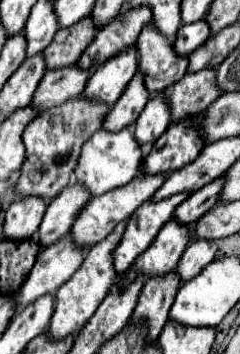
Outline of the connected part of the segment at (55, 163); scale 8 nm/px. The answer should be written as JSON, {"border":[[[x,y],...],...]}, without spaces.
{"border":[[[84,95],[68,99],[58,107],[46,109],[38,115],[24,131],[24,145],[26,145],[26,161],[22,165],[22,175],[16,183],[16,193],[26,195],[40,195],[44,199],[58,195],[68,183],[78,165],[80,149],[102,127],[102,119],[108,113],[106,103],[98,103],[96,99],[86,99]]]}

